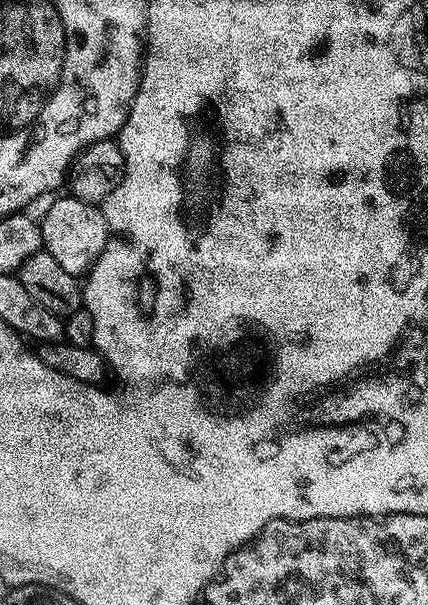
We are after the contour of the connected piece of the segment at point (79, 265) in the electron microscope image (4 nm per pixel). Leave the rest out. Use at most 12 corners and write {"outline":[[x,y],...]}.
{"outline":[[52,198],[42,250],[83,277],[107,244],[102,206]]}

